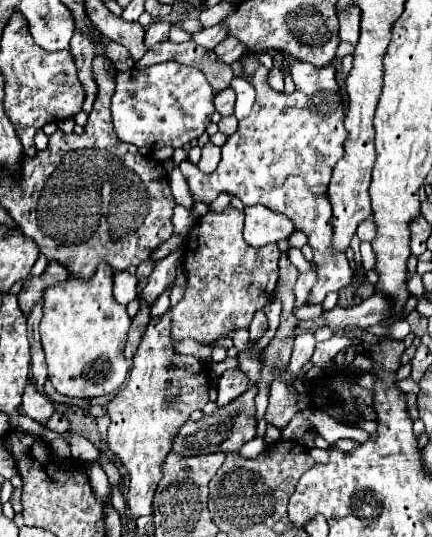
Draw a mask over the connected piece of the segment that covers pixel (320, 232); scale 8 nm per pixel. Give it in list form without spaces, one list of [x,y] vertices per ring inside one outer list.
[[[293,61],[293,79],[295,79],[295,91],[287,95],[285,91],[275,91],[269,87],[265,75],[257,73],[251,79],[251,85],[257,91],[257,101],[253,105],[253,111],[247,119],[239,121],[239,127],[233,135],[227,137],[225,145],[221,147],[221,161],[213,173],[203,173],[195,163],[189,159],[179,163],[179,169],[183,177],[187,179],[189,191],[193,195],[193,201],[211,203],[217,199],[219,193],[235,195],[243,201],[243,205],[265,205],[275,213],[281,213],[289,217],[297,231],[303,231],[309,239],[309,245],[315,255],[315,263],[319,265],[319,281],[315,283],[315,289],[311,291],[311,303],[323,303],[325,295],[329,291],[341,291],[347,287],[353,279],[353,269],[347,263],[347,257],[341,253],[331,253],[327,249],[331,241],[331,205],[327,197],[327,185],[331,179],[331,171],[339,157],[343,157],[343,141],[347,139],[347,131],[343,127],[343,99],[335,81],[335,67],[313,67],[303,61]]]

